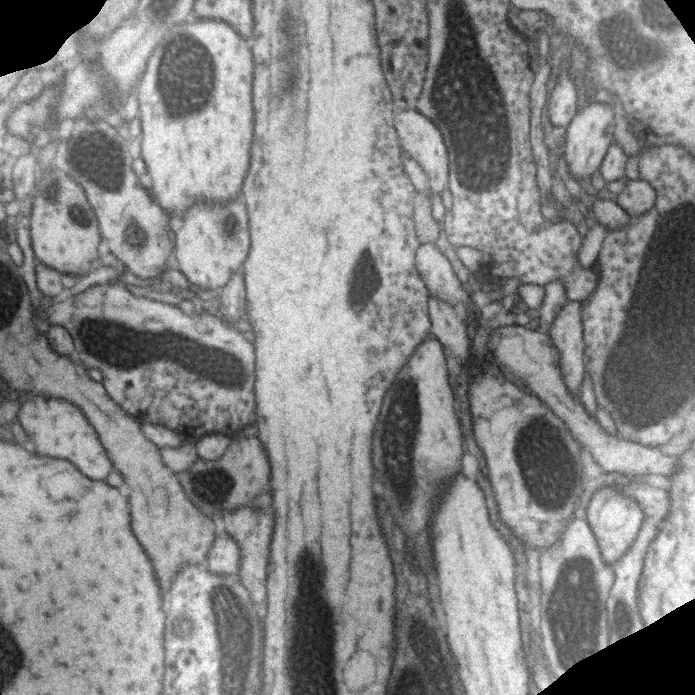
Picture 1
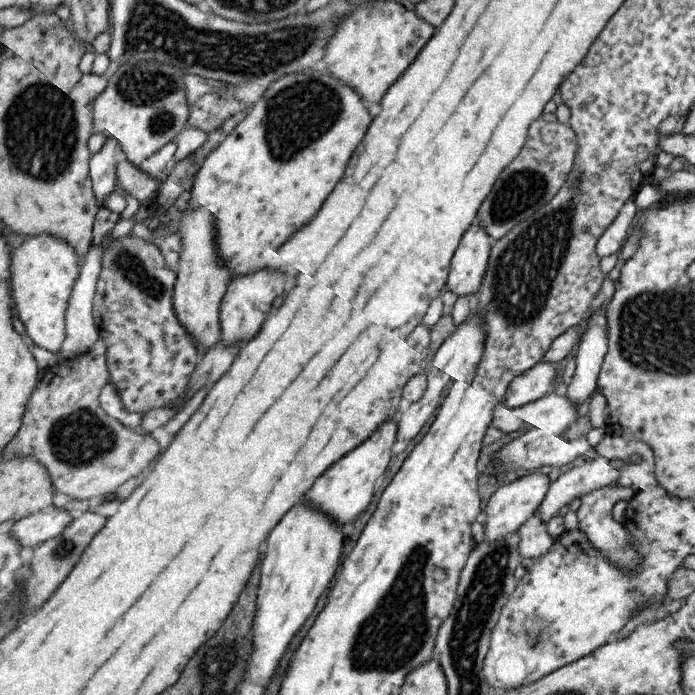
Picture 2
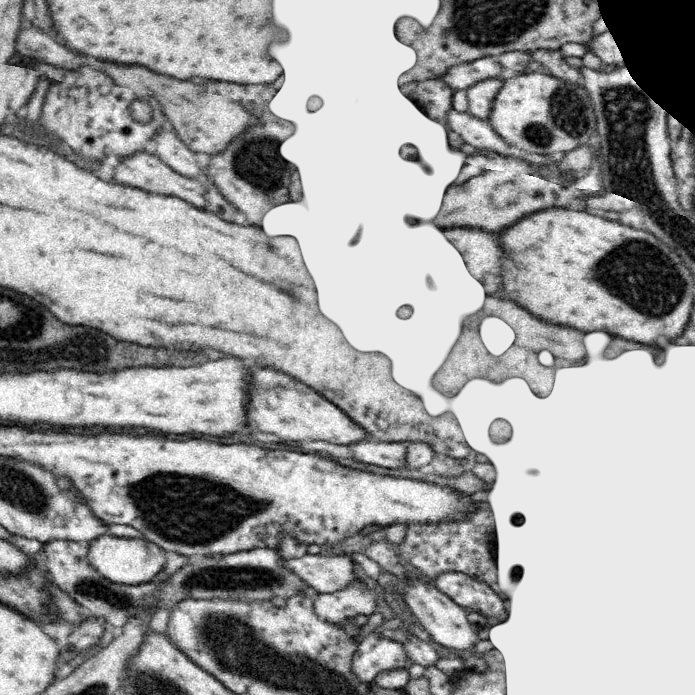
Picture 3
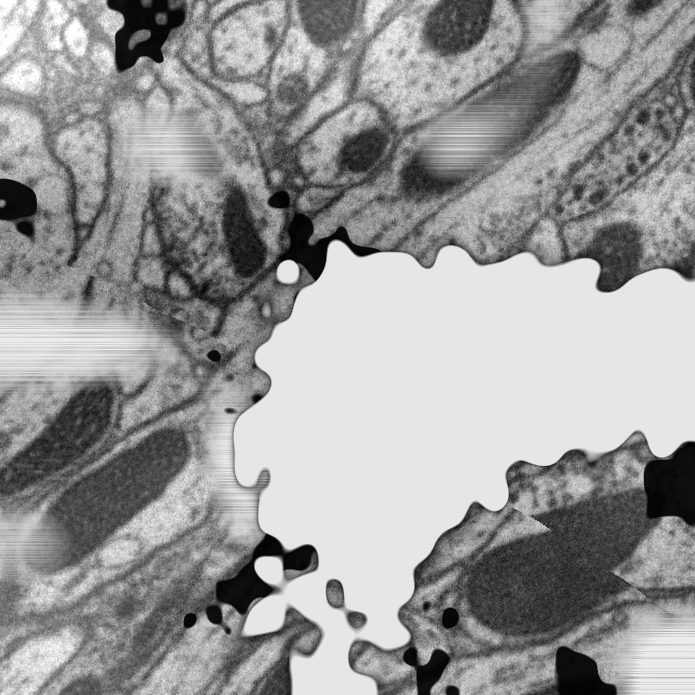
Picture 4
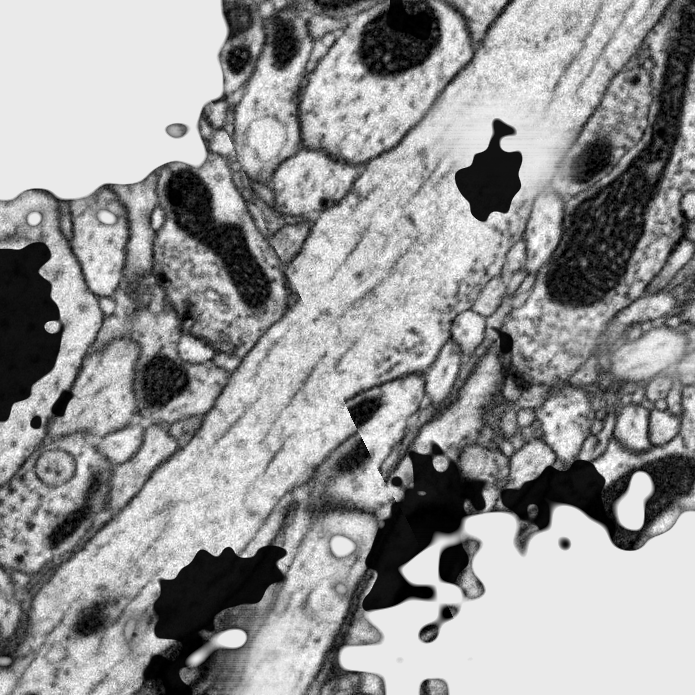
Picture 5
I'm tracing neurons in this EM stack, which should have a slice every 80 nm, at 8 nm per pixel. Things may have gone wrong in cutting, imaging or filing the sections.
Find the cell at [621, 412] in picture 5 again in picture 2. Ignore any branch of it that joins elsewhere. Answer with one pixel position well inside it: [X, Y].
[595, 512]

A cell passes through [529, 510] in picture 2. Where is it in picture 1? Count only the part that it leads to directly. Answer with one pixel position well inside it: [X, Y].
[568, 332]

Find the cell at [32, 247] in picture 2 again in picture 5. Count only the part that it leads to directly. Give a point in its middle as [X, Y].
[102, 232]

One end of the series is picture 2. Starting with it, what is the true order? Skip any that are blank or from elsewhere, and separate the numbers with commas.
2, 3, 5, 1, 4

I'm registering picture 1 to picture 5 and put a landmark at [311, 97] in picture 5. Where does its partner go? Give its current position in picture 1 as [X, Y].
[158, 192]

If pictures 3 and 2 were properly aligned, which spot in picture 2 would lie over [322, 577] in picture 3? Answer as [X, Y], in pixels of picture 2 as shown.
[500, 529]

